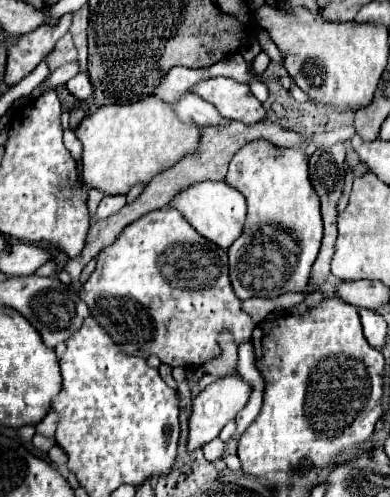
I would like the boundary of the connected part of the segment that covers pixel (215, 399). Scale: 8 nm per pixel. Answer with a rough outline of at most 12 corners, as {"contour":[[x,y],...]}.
{"contour":[[237,373],[193,399],[189,451],[245,407],[253,387]]}

